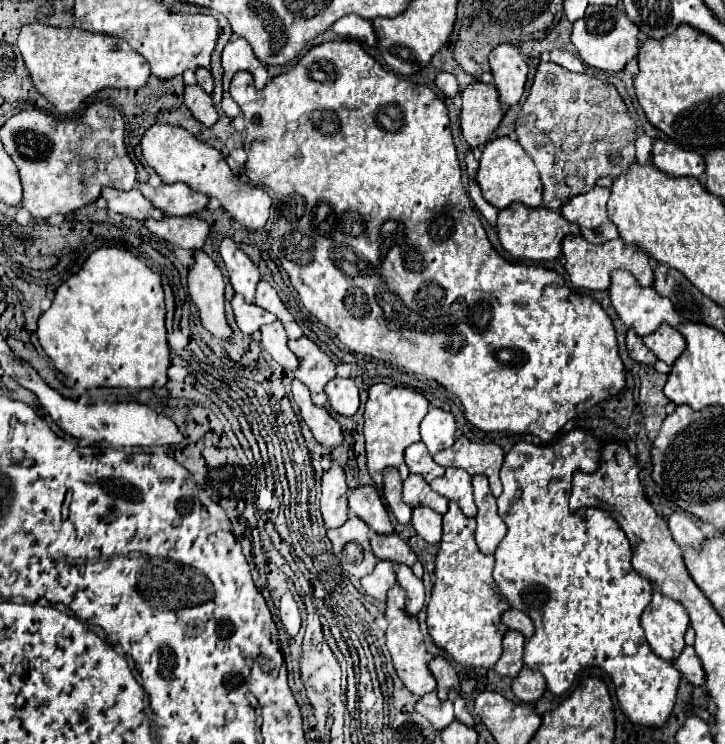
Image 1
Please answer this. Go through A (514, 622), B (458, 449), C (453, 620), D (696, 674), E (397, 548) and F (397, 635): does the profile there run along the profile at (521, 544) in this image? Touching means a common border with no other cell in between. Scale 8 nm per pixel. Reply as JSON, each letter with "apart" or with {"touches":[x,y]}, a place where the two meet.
{"A":{"touches":[529,616]},"B":{"touches":[500,478]},"C":{"touches":[496,584]},"D":{"touches":[677,669]},"E":"apart","F":"apart"}

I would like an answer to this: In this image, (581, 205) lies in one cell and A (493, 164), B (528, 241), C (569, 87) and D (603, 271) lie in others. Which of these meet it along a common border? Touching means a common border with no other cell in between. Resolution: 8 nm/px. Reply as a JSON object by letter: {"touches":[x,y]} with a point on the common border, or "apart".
{"A":"apart","B":{"touches":[563,216]},"C":{"touches":[577,194]},"D":{"touches":[597,243]}}

